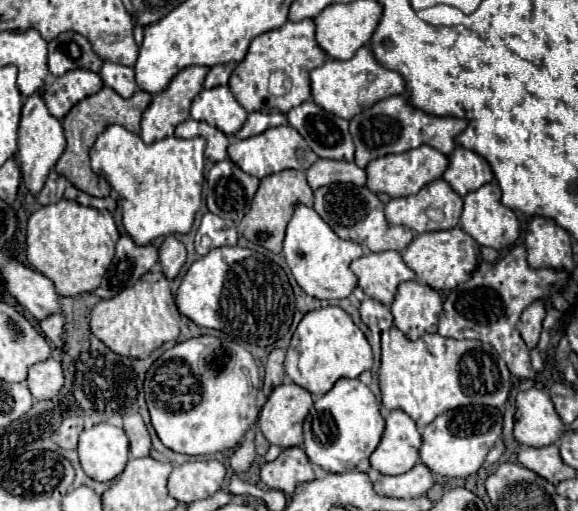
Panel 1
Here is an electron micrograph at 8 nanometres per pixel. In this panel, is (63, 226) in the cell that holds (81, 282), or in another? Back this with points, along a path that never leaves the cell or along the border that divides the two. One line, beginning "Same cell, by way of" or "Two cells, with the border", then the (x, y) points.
Same cell, by way of (72, 251)

